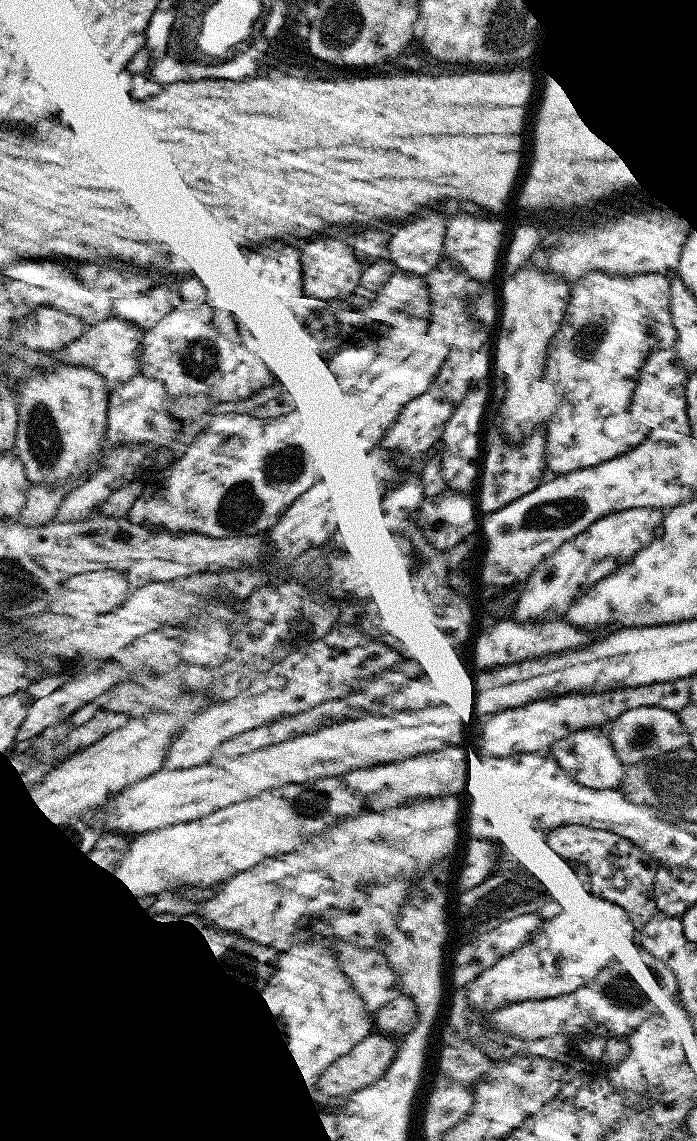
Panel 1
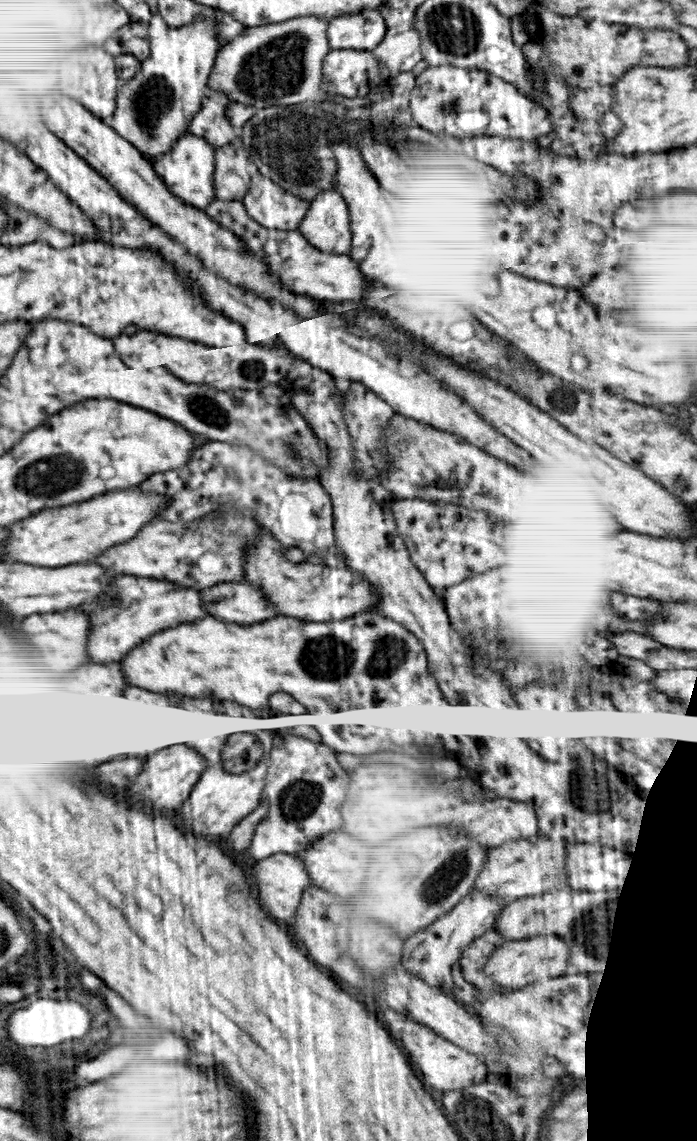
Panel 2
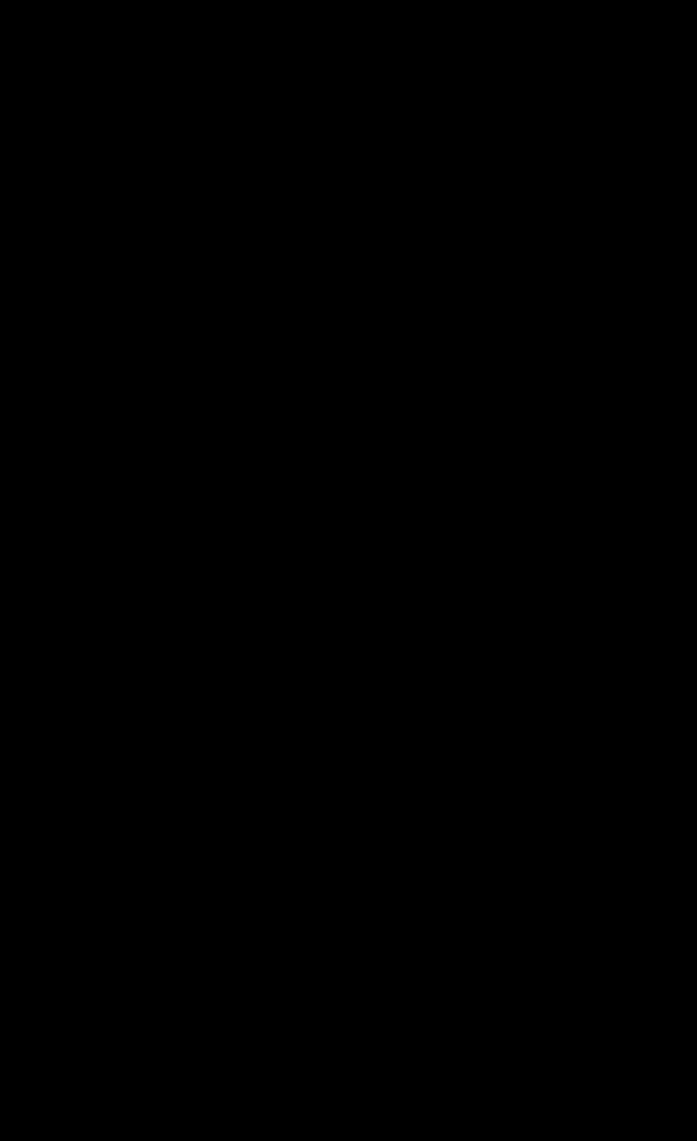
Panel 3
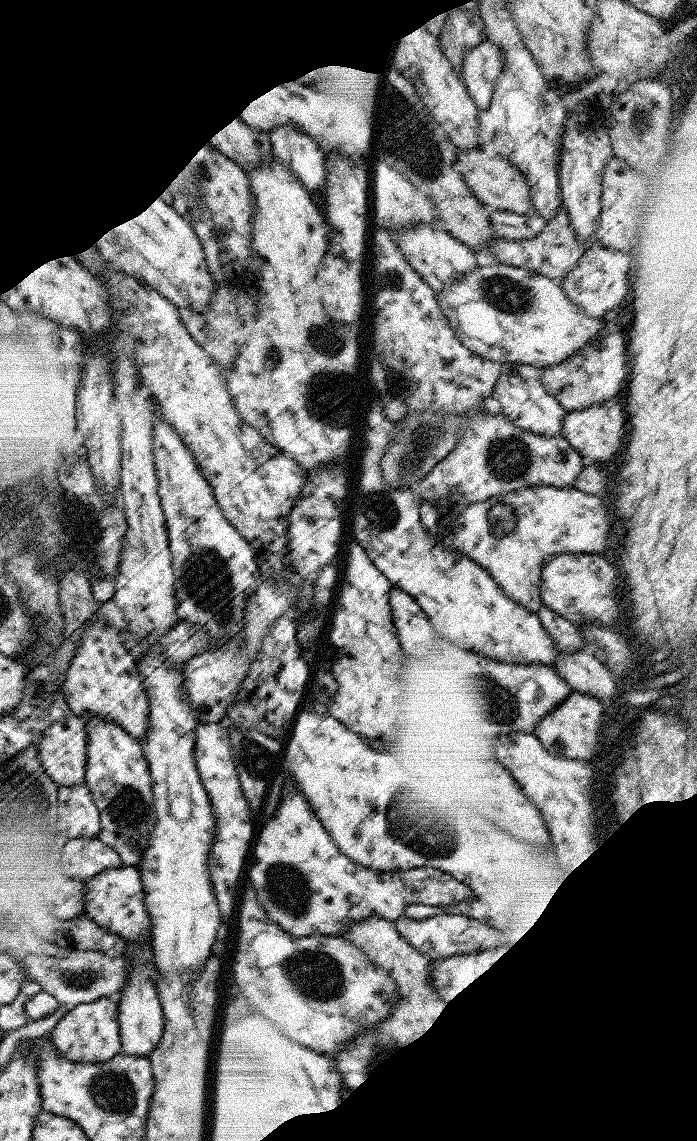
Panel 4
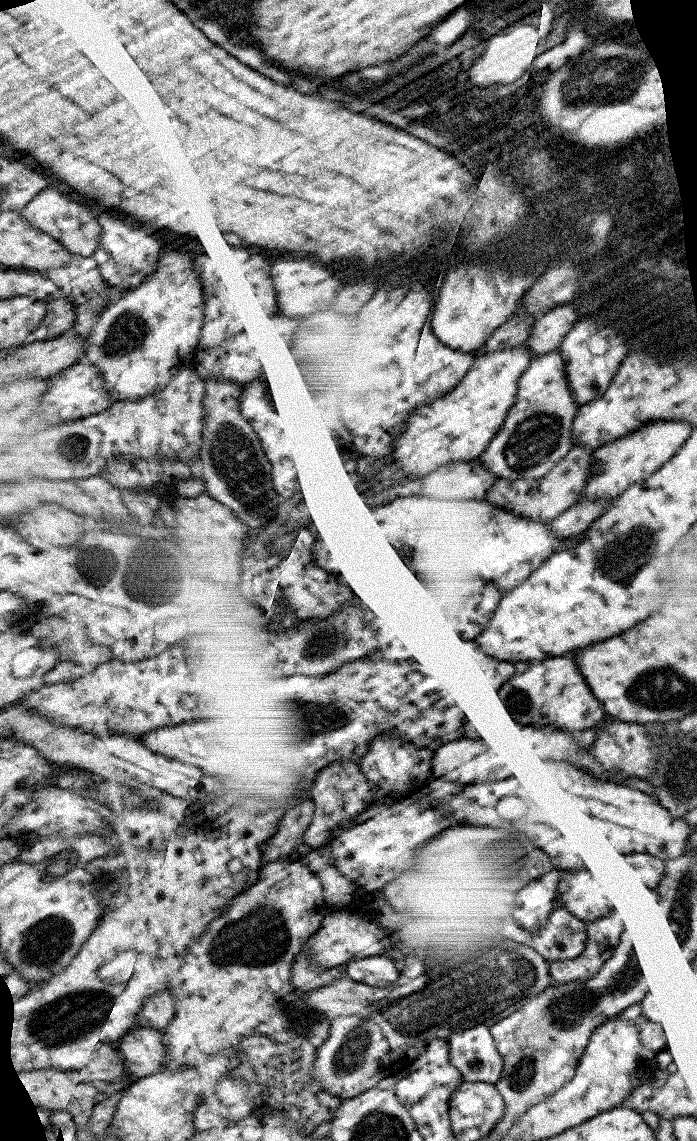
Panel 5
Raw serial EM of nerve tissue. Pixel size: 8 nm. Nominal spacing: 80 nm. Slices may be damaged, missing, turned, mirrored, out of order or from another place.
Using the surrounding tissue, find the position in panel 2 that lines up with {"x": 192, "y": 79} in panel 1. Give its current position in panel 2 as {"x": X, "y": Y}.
{"x": 134, "y": 1002}

